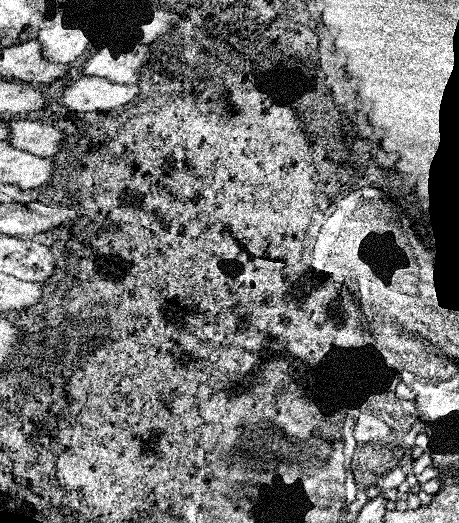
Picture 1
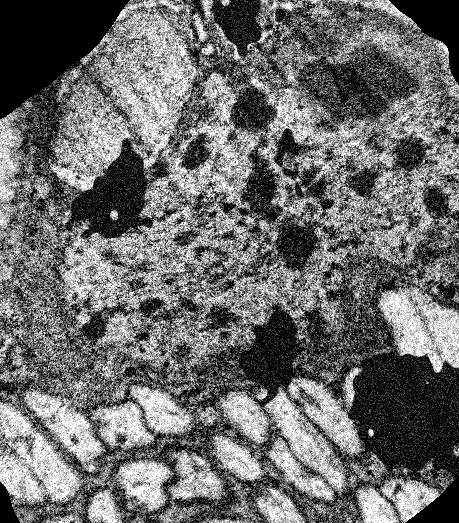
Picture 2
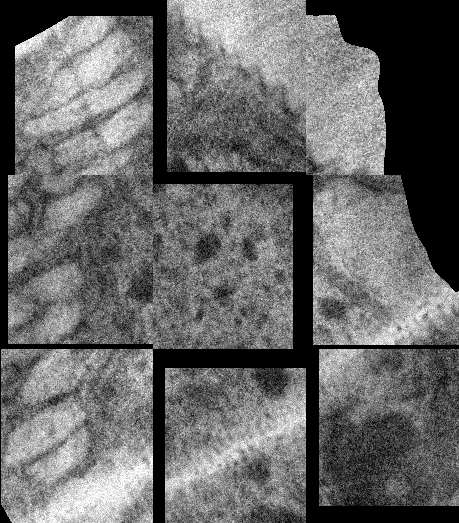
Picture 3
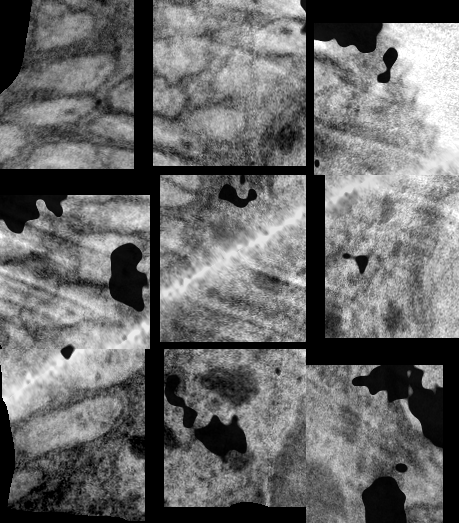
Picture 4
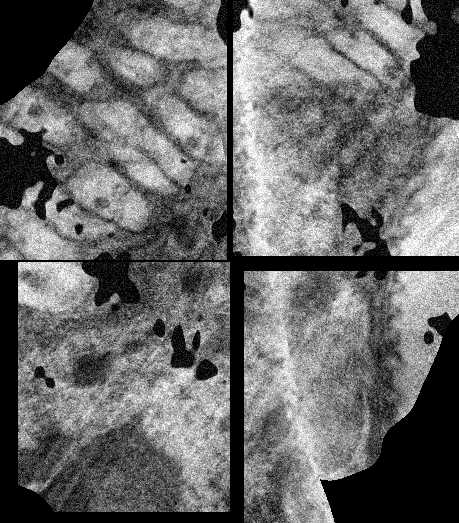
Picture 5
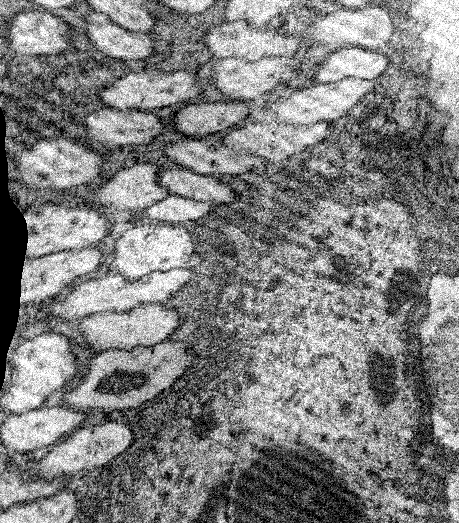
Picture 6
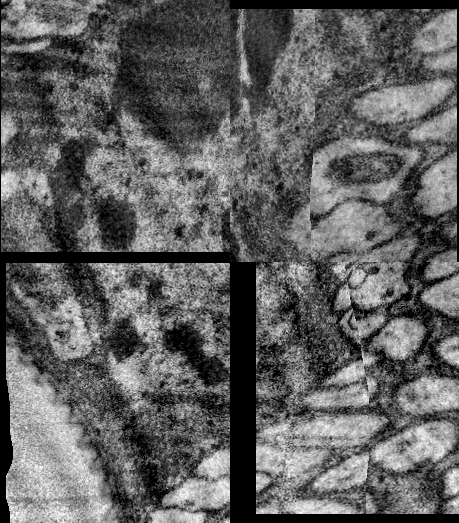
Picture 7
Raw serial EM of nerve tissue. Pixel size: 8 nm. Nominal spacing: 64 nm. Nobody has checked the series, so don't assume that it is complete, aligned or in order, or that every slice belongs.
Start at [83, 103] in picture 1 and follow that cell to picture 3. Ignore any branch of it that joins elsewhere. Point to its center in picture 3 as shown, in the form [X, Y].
[64, 210]

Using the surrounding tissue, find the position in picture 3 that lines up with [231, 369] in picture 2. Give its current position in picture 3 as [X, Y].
[91, 294]

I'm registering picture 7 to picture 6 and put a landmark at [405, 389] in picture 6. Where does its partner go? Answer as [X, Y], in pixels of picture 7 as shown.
[94, 223]

